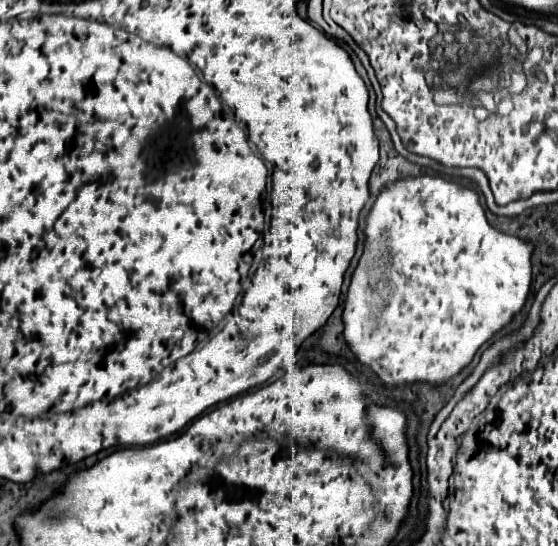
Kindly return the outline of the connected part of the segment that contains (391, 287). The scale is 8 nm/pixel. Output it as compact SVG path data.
M418 176L418 178L404 178L394 184L388 184L382 188L380 196L376 198L376 204L372 206L372 212L368 216L366 226L366 248L360 258L347 291L344 308L344 324L346 324L346 342L356 354L356 358L362 364L368 364L386 386L404 386L414 380L426 380L432 384L442 384L456 376L478 352L478 348L488 342L500 328L504 328L514 314L518 314L528 298L530 282L532 282L532 244L524 242L516 236L502 234L496 228L492 228L484 216L484 208L478 202L478 196L474 190L466 190L456 182L438 178L438 176Z

